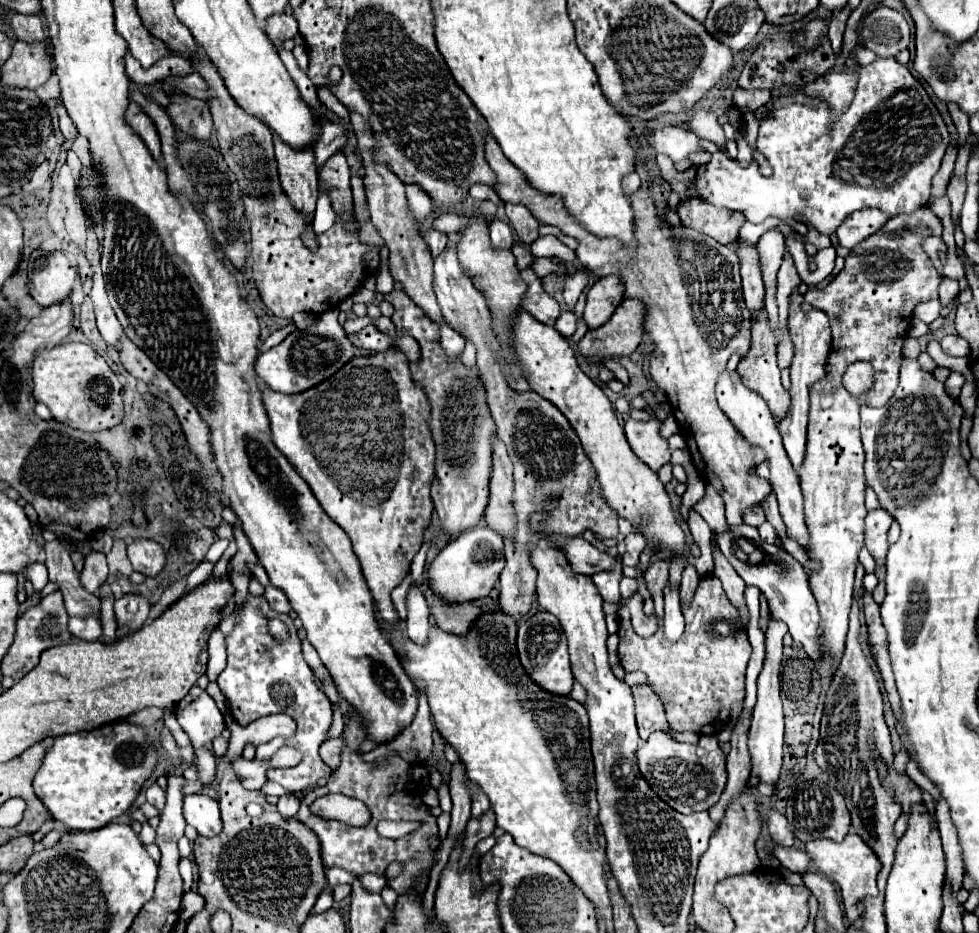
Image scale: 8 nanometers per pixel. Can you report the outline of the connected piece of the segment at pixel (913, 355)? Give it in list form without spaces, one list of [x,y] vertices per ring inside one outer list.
[[[906,337],[902,347],[902,354],[905,358],[916,359],[920,354],[920,346],[915,338]]]

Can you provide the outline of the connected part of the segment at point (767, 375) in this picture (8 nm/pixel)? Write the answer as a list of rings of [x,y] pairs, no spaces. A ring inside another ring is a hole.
[[[761,310],[761,316],[757,316],[757,320],[753,320],[753,328],[751,328],[751,348],[749,352],[743,356],[743,360],[737,366],[737,372],[743,376],[743,382],[747,388],[759,392],[769,410],[777,416],[777,420],[785,418],[787,410],[789,410],[789,392],[783,388],[781,384],[781,370],[777,366],[777,338],[773,334],[773,328],[769,324],[767,318],[767,310]]]

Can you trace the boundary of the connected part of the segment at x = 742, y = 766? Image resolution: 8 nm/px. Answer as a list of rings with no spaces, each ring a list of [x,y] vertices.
[[[743,712],[741,720],[737,722],[737,726],[733,728],[731,734],[731,752],[727,754],[727,786],[725,792],[721,796],[721,800],[709,808],[709,816],[715,822],[721,822],[723,814],[725,814],[725,806],[731,798],[739,796],[745,788],[745,784],[749,782],[749,764],[751,764],[751,756],[749,756],[749,748],[747,748],[747,734],[749,734],[749,724],[751,724],[751,712]]]

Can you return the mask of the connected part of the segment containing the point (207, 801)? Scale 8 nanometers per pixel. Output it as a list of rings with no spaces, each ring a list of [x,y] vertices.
[[[191,794],[183,800],[183,816],[187,824],[195,826],[199,836],[213,838],[221,832],[219,804],[207,794]]]

